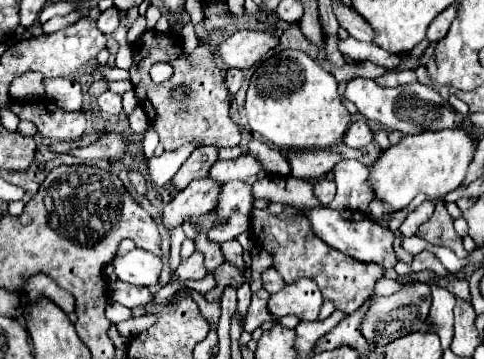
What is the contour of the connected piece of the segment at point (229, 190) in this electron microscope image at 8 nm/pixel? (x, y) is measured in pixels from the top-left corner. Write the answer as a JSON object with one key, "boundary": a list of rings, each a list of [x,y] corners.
{"boundary":[[[229,182],[221,188],[217,208],[213,210],[217,218],[229,218],[233,212],[249,214],[253,210],[253,190],[245,182]]]}

